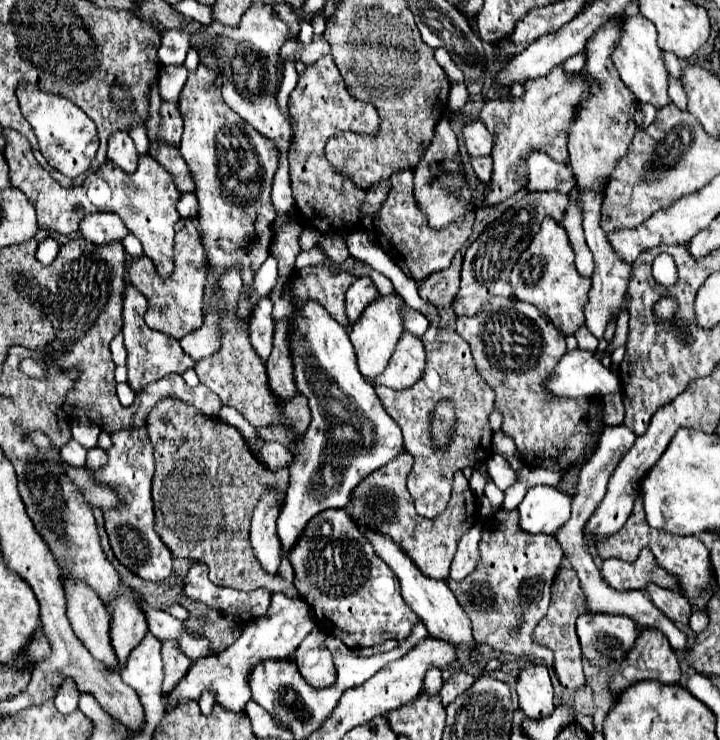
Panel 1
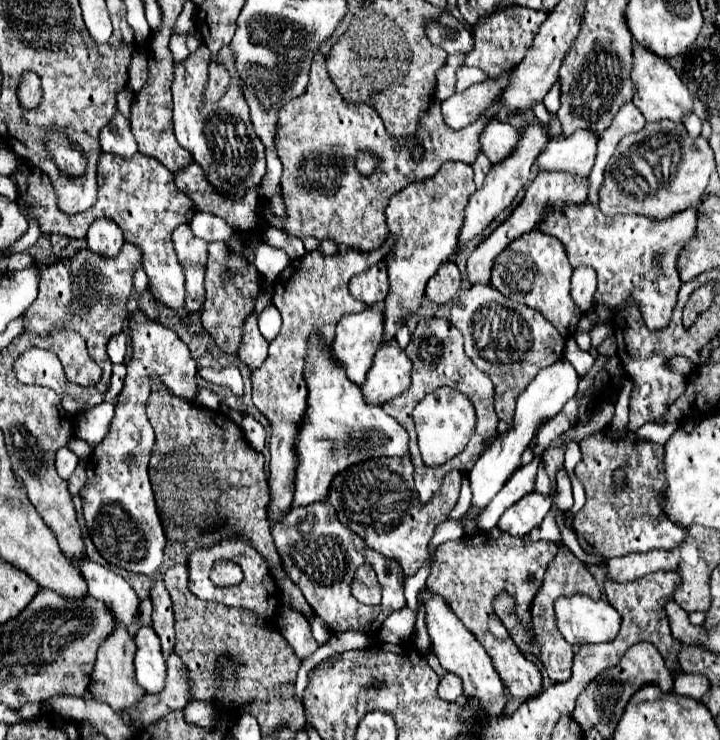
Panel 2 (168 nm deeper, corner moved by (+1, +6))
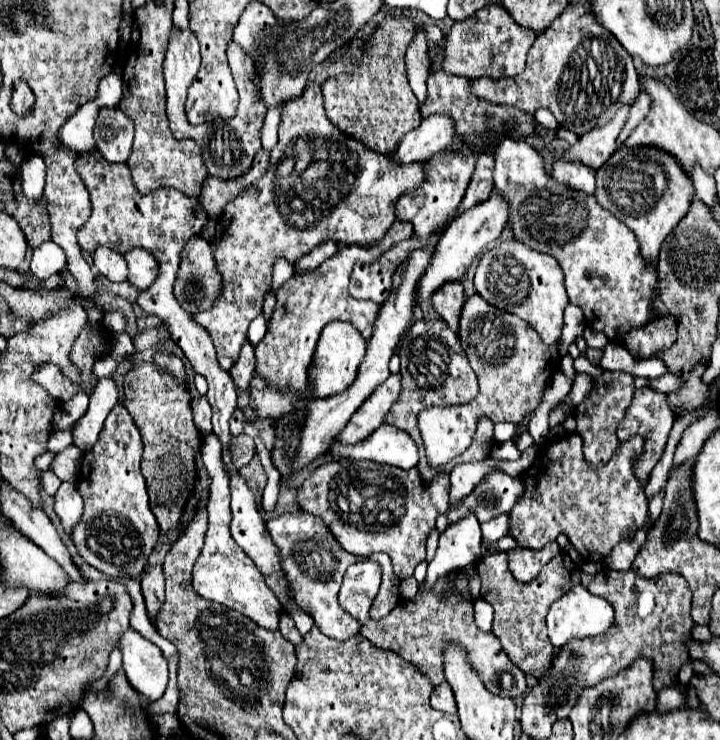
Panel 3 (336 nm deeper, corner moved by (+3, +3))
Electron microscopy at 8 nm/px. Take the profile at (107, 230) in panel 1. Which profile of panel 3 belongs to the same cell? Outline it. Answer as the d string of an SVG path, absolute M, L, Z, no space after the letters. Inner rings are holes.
M99 247L93 251L93 265L95 271L105 275L109 281L125 281L127 279L127 263L121 253L113 249Z

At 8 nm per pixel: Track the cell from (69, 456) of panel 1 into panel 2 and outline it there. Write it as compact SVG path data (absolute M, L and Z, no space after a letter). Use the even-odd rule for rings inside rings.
M59 448L59 450L57 450L55 470L57 470L57 474L59 474L63 480L67 480L67 478L73 474L73 470L77 468L77 464L79 464L79 458L77 458L71 450L67 450L67 448Z

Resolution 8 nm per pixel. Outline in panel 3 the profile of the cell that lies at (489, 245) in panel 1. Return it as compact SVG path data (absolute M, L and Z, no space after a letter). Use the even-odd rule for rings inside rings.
M563 159L555 161L553 179L567 183L571 189L583 191L587 195L595 193L595 171L581 163L571 163L571 161L563 161Z

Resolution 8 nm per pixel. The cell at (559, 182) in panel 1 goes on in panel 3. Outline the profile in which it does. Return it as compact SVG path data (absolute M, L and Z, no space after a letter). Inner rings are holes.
M623 107L605 127L597 127L589 133L581 135L575 145L571 145L569 149L563 151L561 159L579 161L579 163L587 165L589 169L599 169L617 149L615 139L625 125L627 113L629 113L629 107Z

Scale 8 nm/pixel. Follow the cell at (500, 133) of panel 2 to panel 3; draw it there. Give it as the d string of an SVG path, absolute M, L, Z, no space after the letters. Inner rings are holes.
M505 137L495 145L493 157L495 157L495 169L493 169L495 187L509 201L511 209L509 221L513 225L515 239L527 243L535 251L555 257L561 263L569 301L583 309L585 323L589 329L605 333L611 341L621 341L629 329L643 327L651 317L655 317L651 305L655 299L655 285L659 281L657 263L647 263L643 259L639 241L631 233L631 229L627 229L627 225L623 225L615 215L611 215L603 207L599 207L593 195L585 195L581 191L577 193L571 187L547 177L541 155L525 141L521 139L513 141Z

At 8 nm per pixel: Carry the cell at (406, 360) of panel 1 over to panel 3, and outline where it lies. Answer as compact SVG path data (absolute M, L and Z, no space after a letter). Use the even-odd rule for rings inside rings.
M399 373L389 375L389 379L381 383L355 411L355 415L349 419L345 429L339 433L339 441L357 443L357 441L363 441L367 433L377 429L383 423L385 413L395 403L395 397L399 397L399 389L401 389Z

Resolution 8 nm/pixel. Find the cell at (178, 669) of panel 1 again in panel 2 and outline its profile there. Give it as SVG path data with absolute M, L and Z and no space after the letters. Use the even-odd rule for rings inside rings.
M157 580L151 588L151 602L153 602L153 630L157 632L163 656L169 658L175 644L175 630L173 630L173 608L169 592L163 584L163 580Z

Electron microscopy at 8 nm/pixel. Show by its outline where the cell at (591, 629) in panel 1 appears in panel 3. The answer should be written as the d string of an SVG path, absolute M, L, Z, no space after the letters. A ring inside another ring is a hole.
M577 585L549 607L547 631L549 631L549 639L551 639L553 647L561 649L567 641L607 633L607 629L613 625L613 621L615 621L613 619L613 607L603 597L591 595L583 585Z

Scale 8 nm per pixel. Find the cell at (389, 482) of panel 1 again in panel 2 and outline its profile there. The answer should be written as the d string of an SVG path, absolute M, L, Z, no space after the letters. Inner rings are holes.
M409 456L403 458L371 458L359 464L353 464L349 468L345 468L343 472L339 472L329 486L329 504L335 508L337 518L341 520L343 526L347 526L349 530L353 530L363 542L365 546L369 546L371 550L393 558L401 564L405 576L413 576L429 558L427 552L427 544L433 536L433 530L439 522L443 522L447 518L447 514L453 510L453 506L457 504L459 498L459 488L461 488L461 472L453 470L445 476L443 488L427 502L421 504L417 498L417 492L411 488L413 486L413 464L409 460Z

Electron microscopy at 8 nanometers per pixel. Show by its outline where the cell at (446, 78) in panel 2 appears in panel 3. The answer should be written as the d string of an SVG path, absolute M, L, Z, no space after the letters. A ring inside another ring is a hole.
M433 71L429 73L427 79L427 101L421 105L421 115L433 115L433 113L449 113L455 119L455 135L463 135L465 143L471 151L479 153L479 151L489 151L491 143L485 139L485 133L491 129L503 129L505 123L513 123L511 131L519 137L527 135L533 131L533 121L527 121L525 113L515 109L515 107L505 107L505 105L493 105L489 101L481 101L477 99L471 91L469 91L469 79L459 77L459 75L449 75L445 71Z

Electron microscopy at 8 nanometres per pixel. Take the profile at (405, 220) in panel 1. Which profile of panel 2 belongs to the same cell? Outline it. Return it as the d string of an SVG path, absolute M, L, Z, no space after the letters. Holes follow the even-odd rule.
M445 162L431 180L407 186L391 198L385 214L391 234L397 236L397 246L393 246L391 254L387 256L391 288L383 308L383 342L391 342L397 334L397 328L419 310L429 278L455 252L457 230L461 230L465 206L473 192L475 184L471 164Z

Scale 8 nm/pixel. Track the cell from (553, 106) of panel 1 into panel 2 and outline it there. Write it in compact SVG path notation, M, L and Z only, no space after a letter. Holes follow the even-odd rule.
M531 122L531 124L523 130L523 134L521 134L521 140L519 140L519 144L517 144L517 150L515 150L501 166L493 166L493 170L487 174L487 178L485 178L485 182L483 182L483 188L477 190L477 192L469 198L469 204L467 204L467 208L465 208L463 228L461 228L461 232L459 232L459 246L457 246L457 250L455 250L455 256L459 256L459 254L465 250L465 246L467 246L477 234L481 234L481 232L513 202L513 198L517 196L517 192L527 186L527 182L529 182L529 168L531 168L531 164L535 162L537 154L547 146L547 142L549 142L549 138L547 138L547 128L541 126L541 124L537 124L537 122Z

